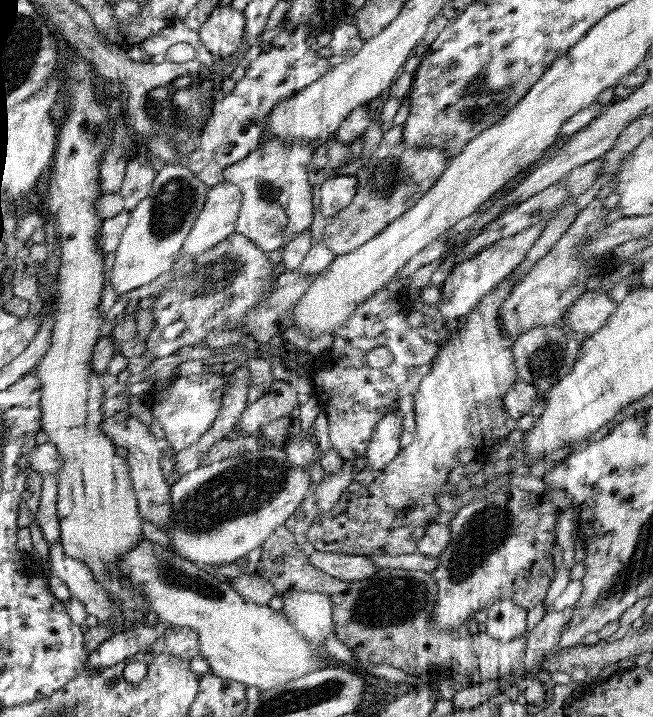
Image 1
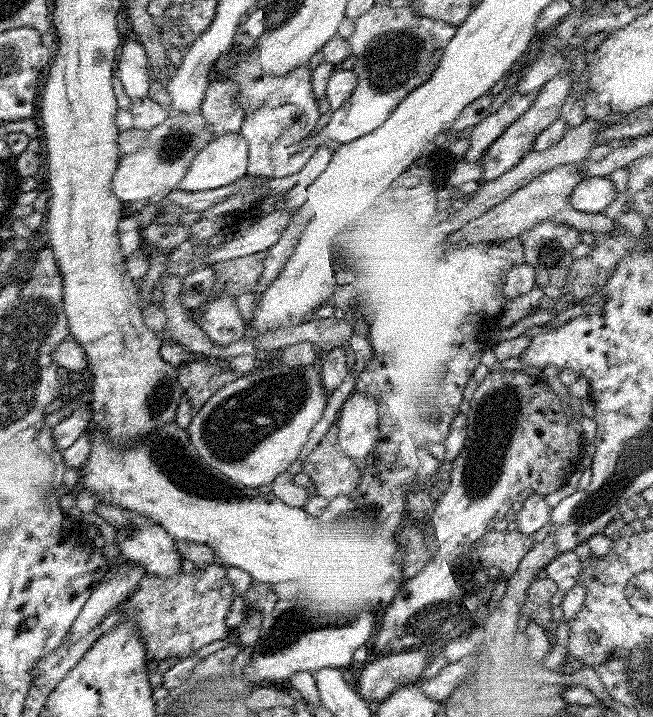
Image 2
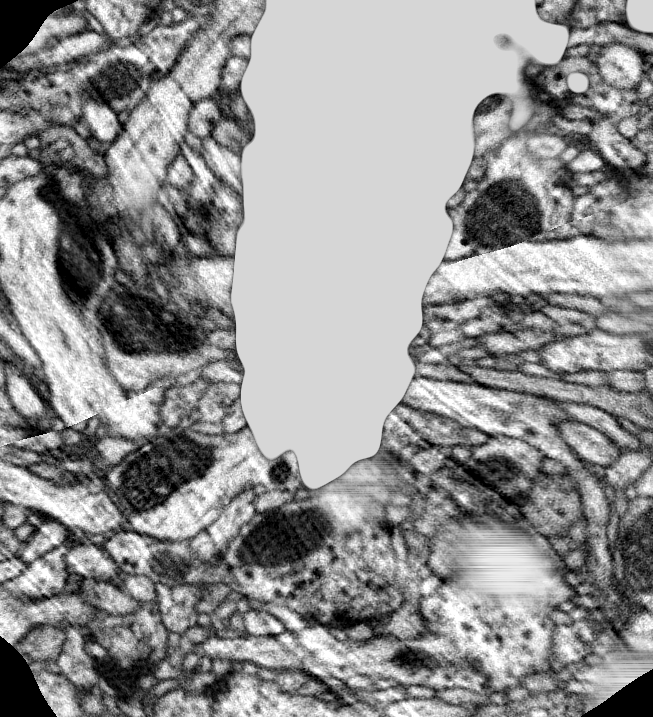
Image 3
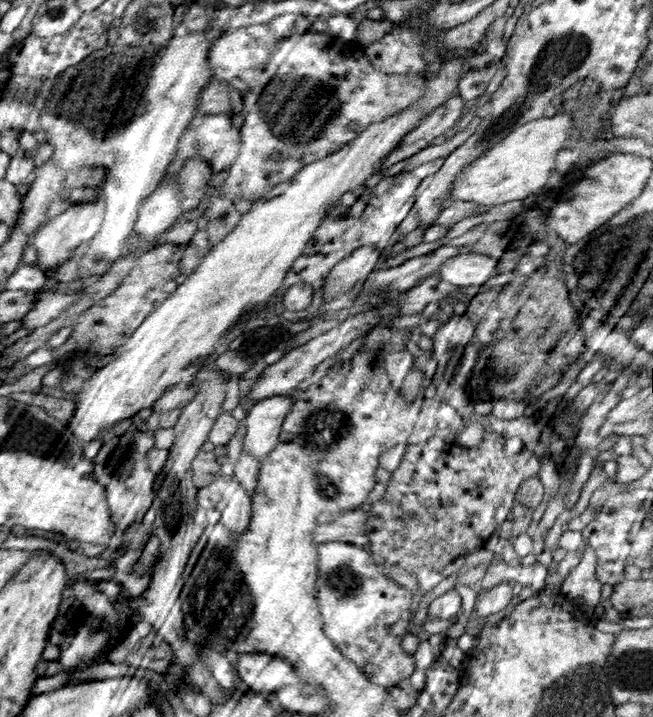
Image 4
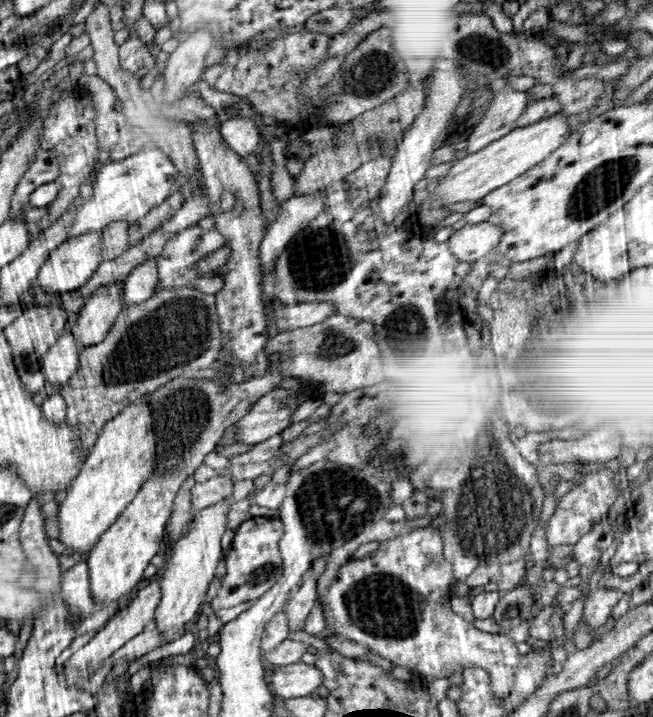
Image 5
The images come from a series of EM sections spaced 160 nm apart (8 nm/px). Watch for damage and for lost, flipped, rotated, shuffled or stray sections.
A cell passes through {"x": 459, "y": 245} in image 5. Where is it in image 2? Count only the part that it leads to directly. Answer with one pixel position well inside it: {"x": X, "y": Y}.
{"x": 595, "y": 195}

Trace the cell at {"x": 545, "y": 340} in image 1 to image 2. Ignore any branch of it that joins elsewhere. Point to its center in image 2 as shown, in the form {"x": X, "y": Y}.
{"x": 547, "y": 248}

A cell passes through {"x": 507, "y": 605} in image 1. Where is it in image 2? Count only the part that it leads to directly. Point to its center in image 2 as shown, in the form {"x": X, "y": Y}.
{"x": 536, "y": 512}

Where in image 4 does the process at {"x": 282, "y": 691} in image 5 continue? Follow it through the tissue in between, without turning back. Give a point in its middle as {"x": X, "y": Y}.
{"x": 266, "y": 673}

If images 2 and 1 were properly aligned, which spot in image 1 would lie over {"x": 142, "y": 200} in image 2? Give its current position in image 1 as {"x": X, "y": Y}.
{"x": 130, "y": 292}

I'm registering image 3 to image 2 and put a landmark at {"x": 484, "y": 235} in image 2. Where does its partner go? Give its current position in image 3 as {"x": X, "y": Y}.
{"x": 461, "y": 403}

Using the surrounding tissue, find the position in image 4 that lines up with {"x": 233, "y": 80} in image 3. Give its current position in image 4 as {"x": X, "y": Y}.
{"x": 19, "y": 259}

